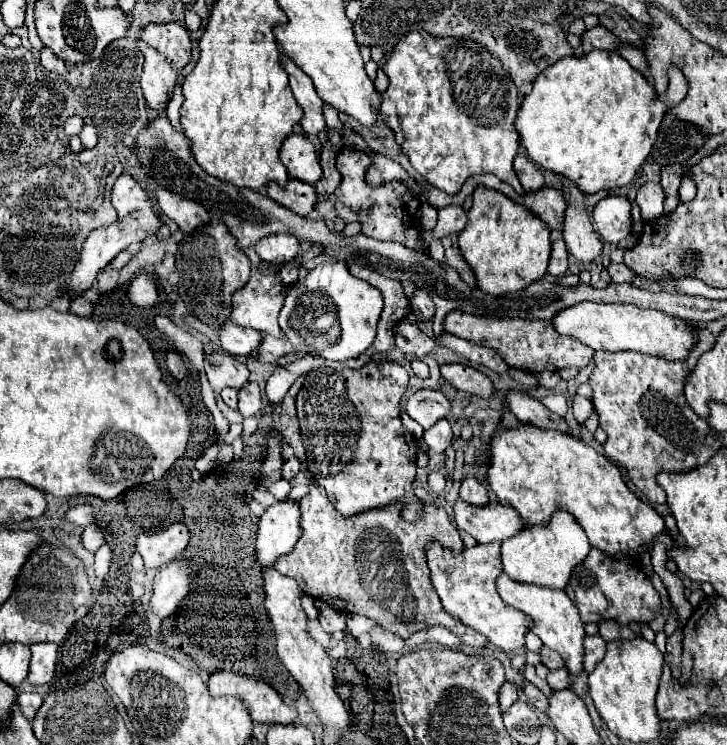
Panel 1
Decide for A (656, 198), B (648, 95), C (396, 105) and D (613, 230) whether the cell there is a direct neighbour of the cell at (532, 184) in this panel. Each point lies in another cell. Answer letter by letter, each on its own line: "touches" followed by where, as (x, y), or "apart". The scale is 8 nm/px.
A: apart
B: touches (530, 159)
C: touches (516, 174)
D: apart

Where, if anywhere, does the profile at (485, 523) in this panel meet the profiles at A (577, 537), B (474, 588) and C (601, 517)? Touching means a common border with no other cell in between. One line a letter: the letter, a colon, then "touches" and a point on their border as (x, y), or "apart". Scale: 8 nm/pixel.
A: touches (513, 535)
B: touches (489, 542)
C: touches (511, 509)

